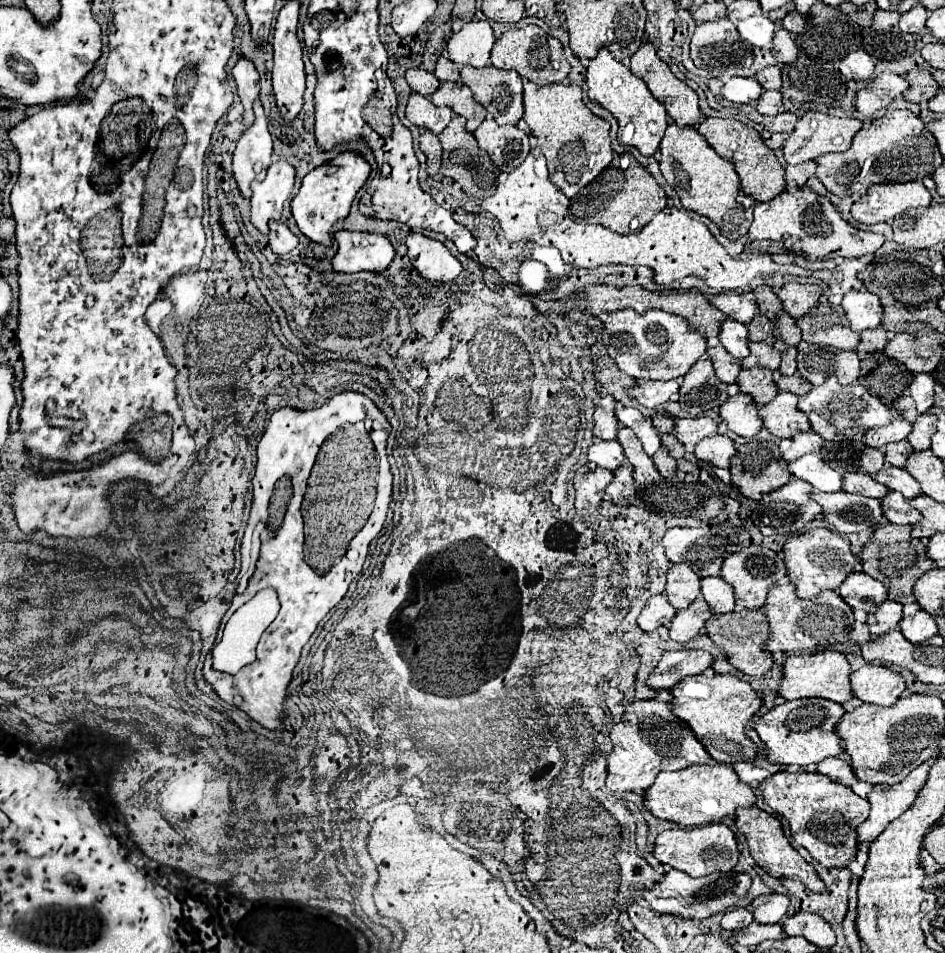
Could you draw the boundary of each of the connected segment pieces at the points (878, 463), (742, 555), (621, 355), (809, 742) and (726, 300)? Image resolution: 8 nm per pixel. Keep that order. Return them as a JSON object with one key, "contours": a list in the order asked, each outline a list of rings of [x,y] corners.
{"contours":[[[[867,448],[859,460],[859,470],[867,472],[867,474],[875,474],[877,470],[881,470],[885,464],[885,454],[883,450],[877,448]]],[[[747,546],[741,552],[735,552],[725,558],[723,568],[721,568],[721,578],[731,582],[737,592],[737,604],[745,608],[763,608],[765,598],[769,594],[769,586],[775,586],[781,578],[785,578],[785,560],[779,552],[773,552],[769,548],[761,546]]],[[[621,310],[605,316],[603,344],[619,370],[633,378],[643,380],[673,380],[683,378],[691,366],[707,352],[707,340],[697,334],[685,318],[669,314],[665,310],[647,310],[643,314],[635,310]]],[[[803,698],[775,706],[759,722],[755,722],[753,728],[765,742],[771,762],[787,766],[807,766],[817,764],[829,756],[841,756],[845,752],[841,736],[835,734],[837,722],[843,718],[843,714],[845,708],[837,702],[829,702],[825,698]]],[[[727,292],[727,294],[711,296],[709,302],[713,306],[717,306],[729,318],[733,318],[737,322],[745,322],[745,324],[753,322],[753,316],[759,312],[759,306],[757,306],[757,300],[755,300],[753,294]]]]}

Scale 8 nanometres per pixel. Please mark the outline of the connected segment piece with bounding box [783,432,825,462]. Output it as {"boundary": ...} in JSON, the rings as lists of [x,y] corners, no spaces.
{"boundary":[[[799,432],[799,434],[793,436],[789,450],[783,452],[783,458],[785,458],[787,462],[793,462],[793,460],[801,458],[803,454],[819,452],[819,450],[823,448],[823,442],[825,442],[825,440],[823,440],[819,434],[815,434],[815,432],[805,432],[805,434]]]}

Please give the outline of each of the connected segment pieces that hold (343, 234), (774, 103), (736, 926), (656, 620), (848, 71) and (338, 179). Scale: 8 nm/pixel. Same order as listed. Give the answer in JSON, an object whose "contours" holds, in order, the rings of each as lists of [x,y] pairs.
{"contours":[[[[339,230],[335,232],[335,240],[339,246],[331,260],[335,272],[373,270],[379,274],[395,256],[395,248],[391,246],[387,234]]],[[[779,90],[763,92],[759,102],[757,102],[757,112],[767,114],[767,116],[775,116],[775,114],[783,112],[783,96],[781,96],[781,92]]],[[[735,908],[727,914],[723,914],[721,918],[721,928],[725,930],[731,930],[731,932],[737,932],[737,930],[743,930],[745,926],[749,926],[753,922],[753,916],[747,908]]],[[[659,594],[647,602],[641,616],[637,618],[637,624],[641,630],[653,632],[659,626],[667,626],[673,620],[675,612],[677,610],[673,606],[669,606],[669,598],[665,598],[665,594]]],[[[855,50],[841,60],[839,70],[847,80],[865,80],[867,82],[873,76],[875,64],[873,64],[871,54],[867,54],[865,50]]],[[[341,152],[331,160],[331,164],[335,168],[323,168],[323,166],[313,168],[303,178],[299,192],[291,200],[293,218],[299,226],[299,230],[307,238],[311,238],[313,242],[319,242],[319,244],[325,244],[325,246],[331,244],[329,230],[331,230],[333,222],[339,220],[339,218],[345,218],[349,214],[349,208],[351,208],[351,202],[353,202],[355,194],[359,192],[359,188],[367,182],[367,178],[371,174],[369,162],[359,152]]]]}

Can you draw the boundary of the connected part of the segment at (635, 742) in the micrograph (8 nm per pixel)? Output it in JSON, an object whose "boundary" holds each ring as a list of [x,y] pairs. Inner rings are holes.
{"boundary":[[[637,700],[625,712],[625,718],[611,730],[613,752],[607,758],[607,788],[613,792],[643,794],[661,770],[683,770],[693,764],[709,764],[711,756],[693,734],[687,722],[673,714],[673,706],[661,700]]]}

